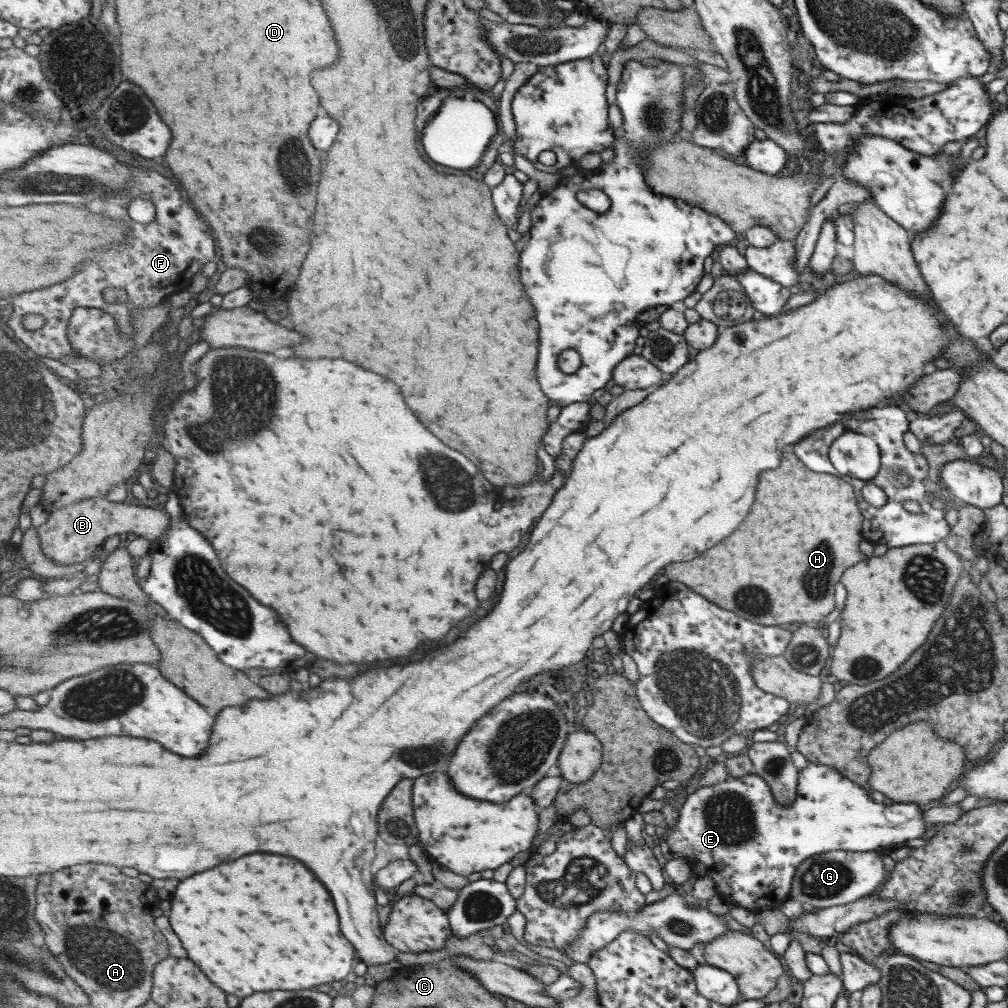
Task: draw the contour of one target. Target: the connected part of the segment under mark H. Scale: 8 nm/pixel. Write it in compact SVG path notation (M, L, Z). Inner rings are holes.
M789 450L781 456L777 470L765 470L761 474L757 502L753 502L745 526L695 560L666 566L665 576L672 583L685 584L719 607L740 616L745 614L745 619L753 618L753 622L765 626L787 626L792 622L815 625L833 610L833 586L839 582L841 572L861 561L858 544L862 539L862 522L853 488L847 479L807 470Z

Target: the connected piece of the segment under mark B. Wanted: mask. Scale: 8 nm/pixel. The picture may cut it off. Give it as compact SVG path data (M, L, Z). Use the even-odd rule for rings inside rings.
M88 498L50 513L47 522L38 528L42 547L53 562L65 566L85 564L91 554L105 544L107 538L123 532L133 532L139 537L149 538L152 542L160 540L163 534L171 529L172 516L164 508L151 505L130 505L115 502L111 498Z

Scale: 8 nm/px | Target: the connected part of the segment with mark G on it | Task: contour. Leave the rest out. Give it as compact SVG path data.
M833 850L810 856L795 868L789 898L797 903L809 904L816 910L845 905L875 893L888 876L889 873L883 870L881 856L875 851Z

